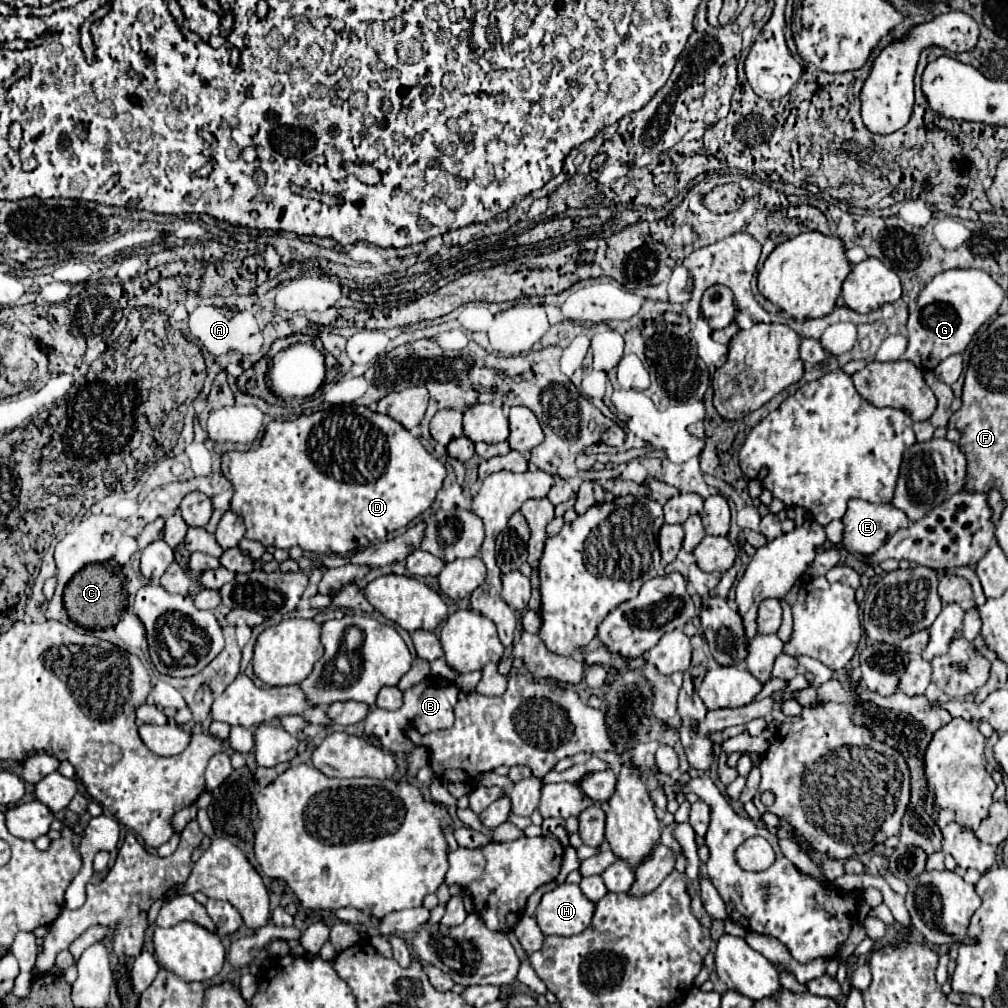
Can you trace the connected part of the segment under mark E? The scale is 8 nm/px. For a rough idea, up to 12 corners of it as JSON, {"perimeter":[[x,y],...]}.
{"perimeter":[[850,500],[844,550],[872,554],[910,520],[892,504]]}

